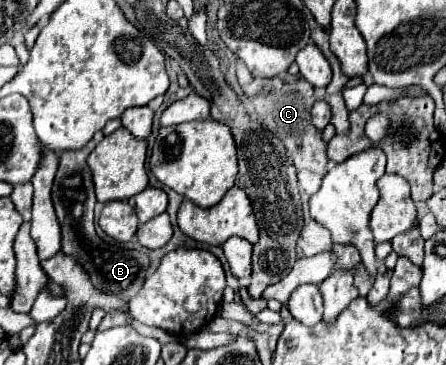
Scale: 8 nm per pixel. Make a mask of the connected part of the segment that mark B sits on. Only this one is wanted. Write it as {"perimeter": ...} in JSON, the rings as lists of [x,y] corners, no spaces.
{"perimeter":[[[97,131],[83,149],[61,153],[59,171],[53,181],[51,197],[53,197],[55,211],[57,211],[57,219],[61,223],[61,235],[63,235],[61,249],[65,253],[69,253],[71,257],[75,257],[85,267],[85,271],[89,273],[89,277],[97,289],[113,293],[123,299],[131,299],[133,295],[137,295],[137,291],[141,289],[141,285],[145,281],[149,257],[141,251],[111,247],[95,233],[93,207],[97,201],[95,201],[95,187],[93,187],[93,179],[91,179],[91,169],[87,165],[87,157],[101,139],[103,139],[103,133]]]}

